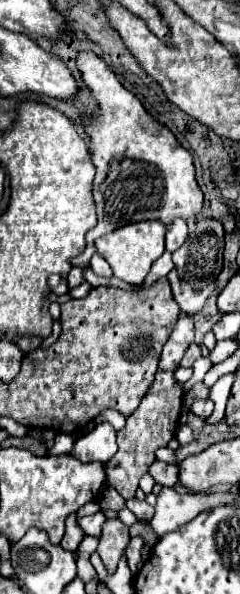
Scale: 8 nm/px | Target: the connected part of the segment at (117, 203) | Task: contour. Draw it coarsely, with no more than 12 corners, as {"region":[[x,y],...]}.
{"region":[[95,52],[75,60],[97,110],[95,240],[195,218],[203,192],[173,132]]}

